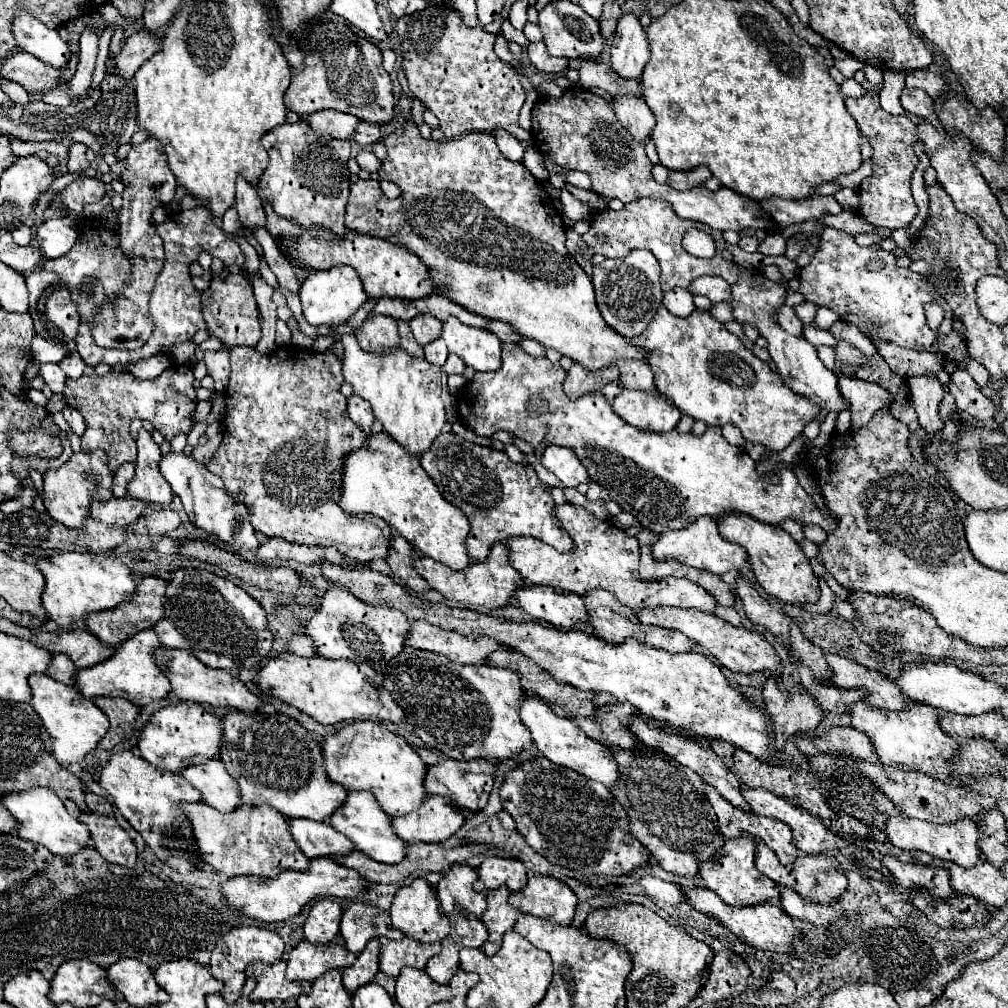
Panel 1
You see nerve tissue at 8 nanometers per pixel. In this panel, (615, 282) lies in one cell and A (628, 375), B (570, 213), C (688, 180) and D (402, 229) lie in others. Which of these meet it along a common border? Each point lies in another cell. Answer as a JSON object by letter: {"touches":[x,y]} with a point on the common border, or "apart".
{"A":"apart","B":"apart","C":"apart","D":{"touches":[601,313]}}

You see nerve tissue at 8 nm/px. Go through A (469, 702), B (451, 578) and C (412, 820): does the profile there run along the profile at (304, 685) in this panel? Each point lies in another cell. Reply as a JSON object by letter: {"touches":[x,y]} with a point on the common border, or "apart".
{"A":{"touches":[391,694]},"B":"apart","C":"apart"}

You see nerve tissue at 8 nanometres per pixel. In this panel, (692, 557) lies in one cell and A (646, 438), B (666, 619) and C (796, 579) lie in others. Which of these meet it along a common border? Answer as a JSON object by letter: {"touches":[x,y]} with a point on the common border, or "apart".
{"A":{"touches":[689,523]},"B":"apart","C":{"touches":[732,542]}}

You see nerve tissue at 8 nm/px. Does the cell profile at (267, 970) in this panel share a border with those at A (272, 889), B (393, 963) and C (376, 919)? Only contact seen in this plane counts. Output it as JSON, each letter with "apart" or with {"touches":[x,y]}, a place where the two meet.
{"A":"apart","B":"apart","C":"apart"}

